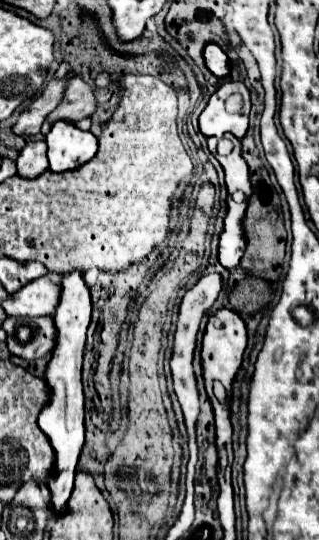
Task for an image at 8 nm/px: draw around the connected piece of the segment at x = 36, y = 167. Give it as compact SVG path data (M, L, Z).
M29 141L17 157L17 173L21 177L37 177L49 169L45 141Z

